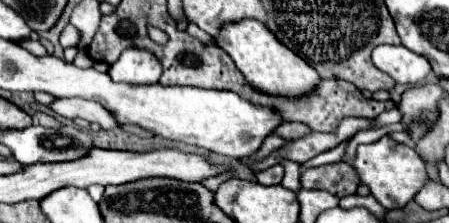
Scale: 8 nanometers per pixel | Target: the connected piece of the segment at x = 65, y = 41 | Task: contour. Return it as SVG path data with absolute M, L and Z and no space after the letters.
M66 25L62 29L62 35L60 35L60 43L62 47L72 47L72 45L78 45L78 39L80 39L80 33L74 25Z

